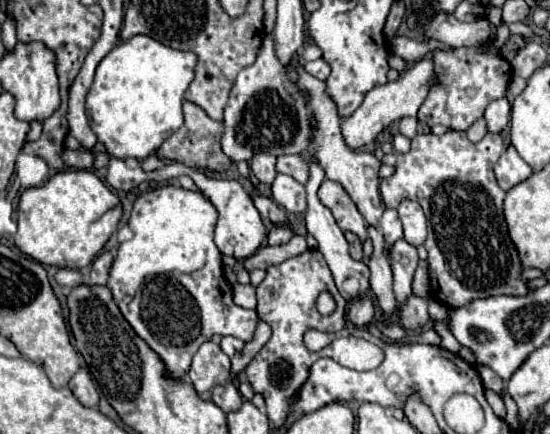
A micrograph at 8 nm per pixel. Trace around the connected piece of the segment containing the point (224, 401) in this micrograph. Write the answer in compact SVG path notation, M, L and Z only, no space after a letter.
M226 383L226 385L216 385L216 389L212 389L212 401L224 413L230 413L230 411L240 409L244 399L242 399L242 395L240 395L240 391L236 389L234 383Z

